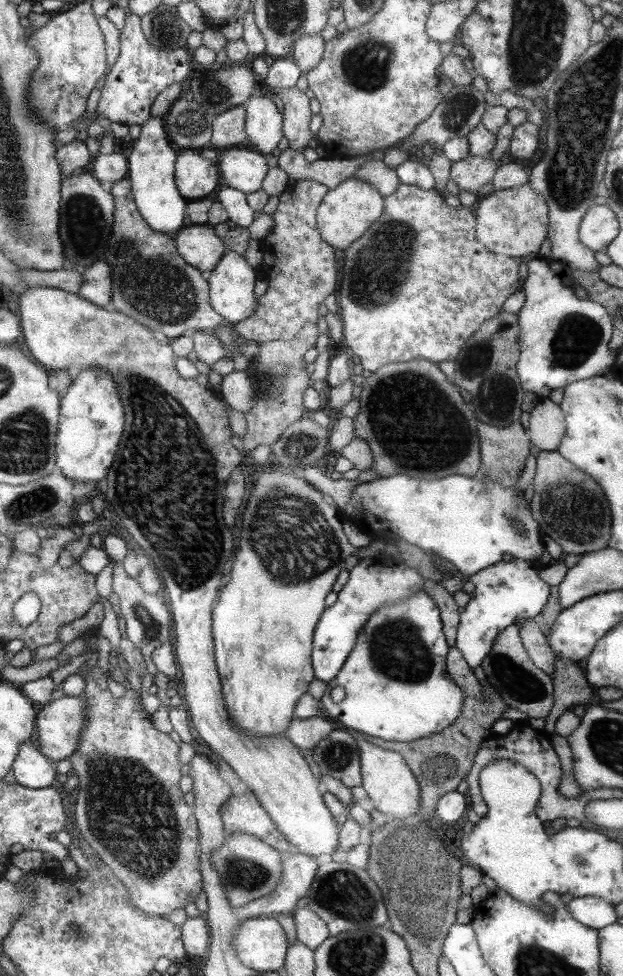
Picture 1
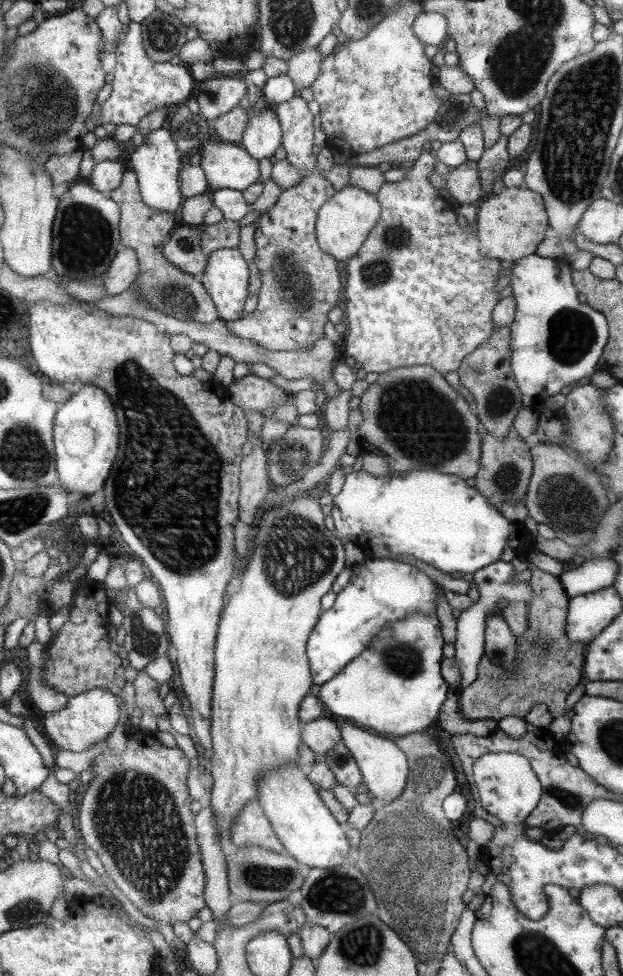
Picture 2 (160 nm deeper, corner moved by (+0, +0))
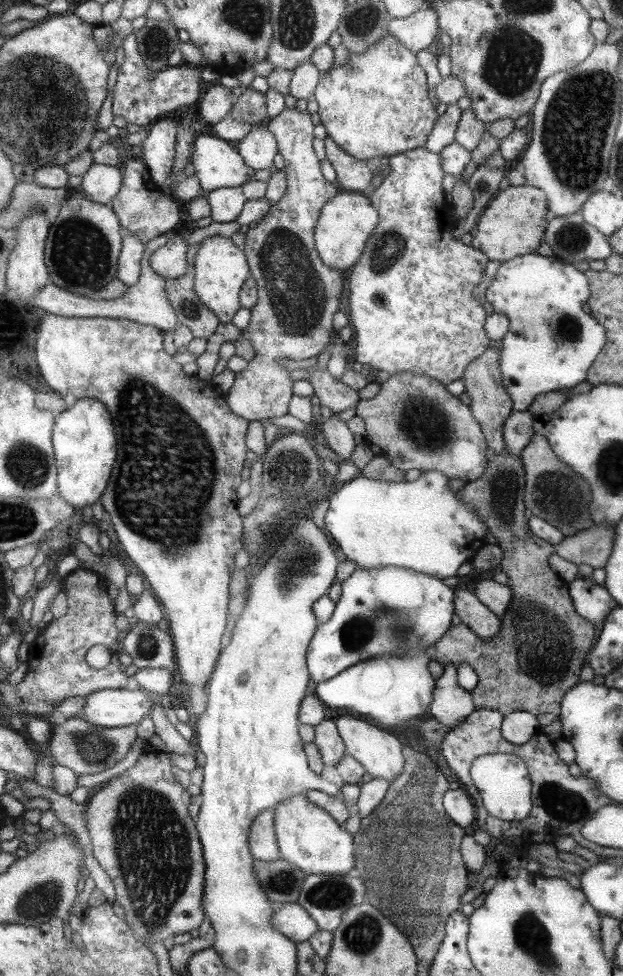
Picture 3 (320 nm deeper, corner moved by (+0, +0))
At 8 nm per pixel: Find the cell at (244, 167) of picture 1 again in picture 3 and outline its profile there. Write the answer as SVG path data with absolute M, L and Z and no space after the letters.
M198 133L192 142L190 163L194 177L198 178L202 190L207 192L219 187L242 185L247 182L245 178L254 173L227 141Z

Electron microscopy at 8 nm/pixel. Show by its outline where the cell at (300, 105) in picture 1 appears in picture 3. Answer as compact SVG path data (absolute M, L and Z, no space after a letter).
M284 108L277 116L264 123L267 131L275 139L277 152L284 160L284 167L281 169L286 180L286 190L282 198L270 206L259 223L249 229L244 235L243 250L246 253L247 262L250 265L251 278L256 284L256 303L250 308L250 321L245 332L214 332L207 338L207 350L203 351L199 358L196 358L196 365L199 370L211 372L213 362L217 360L217 346L219 344L233 342L239 337L249 340L254 355L246 363L245 370L235 373L231 387L227 391L227 406L236 414L241 415L247 421L263 421L264 419L283 416L290 406L291 384L289 372L283 370L279 360L305 360L311 356L318 356L319 352L329 345L329 336L333 332L331 318L339 310L339 294L341 294L341 278L339 272L333 267L323 265L313 247L313 227L317 222L322 207L334 198L340 191L334 183L323 180L319 172L319 162L311 150L313 140L313 124L309 120L309 113L301 114L295 109Z

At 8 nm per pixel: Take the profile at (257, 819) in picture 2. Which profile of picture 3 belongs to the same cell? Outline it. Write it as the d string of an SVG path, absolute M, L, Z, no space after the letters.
M267 808L254 819L249 834L250 853L254 860L271 862L281 858L277 836L274 834L274 810Z

